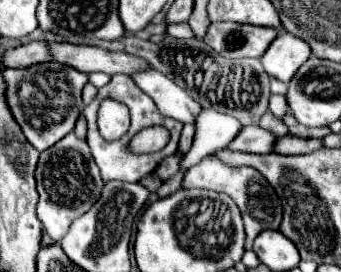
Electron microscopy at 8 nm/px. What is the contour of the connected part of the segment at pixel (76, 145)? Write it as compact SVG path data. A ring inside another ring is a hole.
M69 133L67 137L63 137L63 141L55 143L51 149L39 155L35 179L37 179L37 193L39 193L37 217L43 223L47 235L55 243L59 243L67 235L71 223L77 217L87 213L87 209L99 199L103 189L99 167L95 165L95 159L87 149L85 139L75 137L75 133Z

